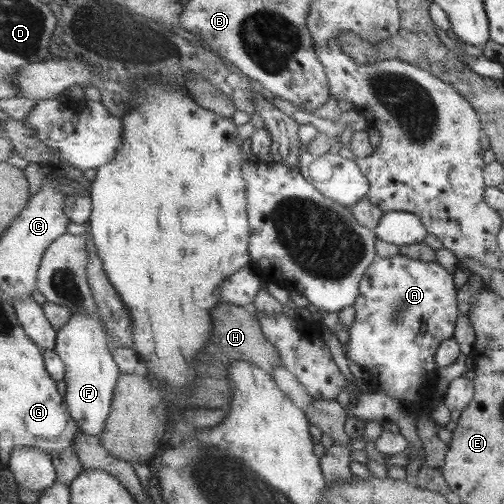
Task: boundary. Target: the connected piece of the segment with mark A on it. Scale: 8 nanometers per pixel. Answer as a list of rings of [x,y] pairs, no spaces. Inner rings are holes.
[[[397,255],[376,258],[366,270],[360,284],[361,294],[356,300],[356,319],[349,327],[349,342],[345,356],[368,371],[374,386],[380,386],[389,396],[400,400],[410,411],[422,415],[425,408],[432,410],[431,394],[437,386],[436,354],[445,340],[455,336],[455,324],[459,320],[457,292],[453,273],[447,272],[437,261],[427,262]]]

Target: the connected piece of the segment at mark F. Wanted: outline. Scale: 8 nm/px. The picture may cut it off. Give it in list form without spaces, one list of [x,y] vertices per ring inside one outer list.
[[[88,312],[72,313],[67,324],[58,331],[56,351],[66,366],[66,403],[80,430],[98,437],[106,430],[106,420],[112,409],[114,390],[121,373],[110,347],[109,336],[100,318]]]

